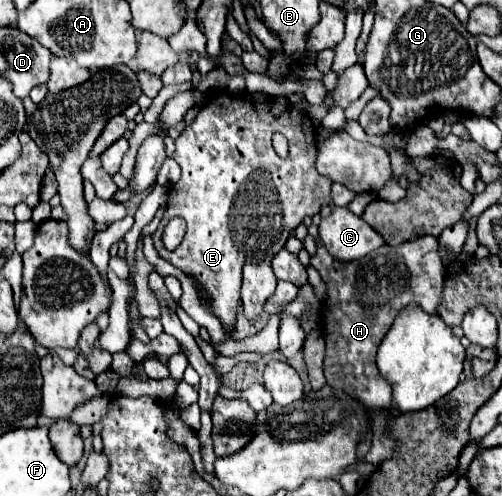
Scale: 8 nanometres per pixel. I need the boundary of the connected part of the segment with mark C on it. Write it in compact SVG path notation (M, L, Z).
M334 205L332 213L322 217L318 233L328 251L344 261L362 259L364 255L386 245L386 239L348 207Z

